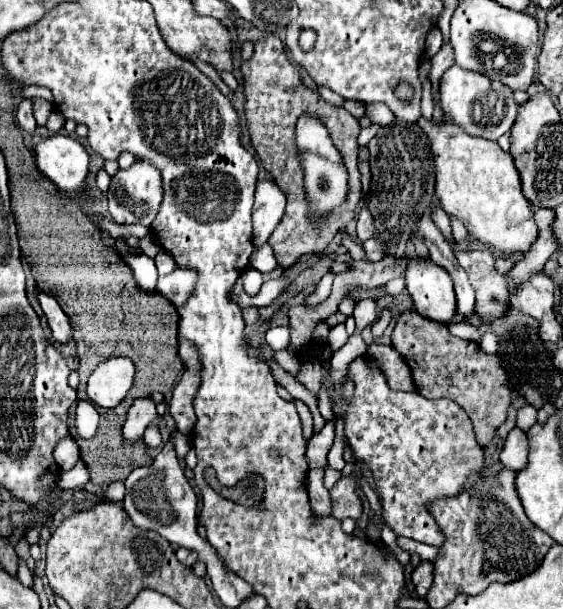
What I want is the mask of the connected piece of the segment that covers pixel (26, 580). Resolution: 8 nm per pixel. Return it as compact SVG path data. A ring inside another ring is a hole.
M18 555L18 573L16 573L16 577L18 577L26 587L32 587L32 583L34 583L34 575L30 573L26 559L20 557L20 555Z

